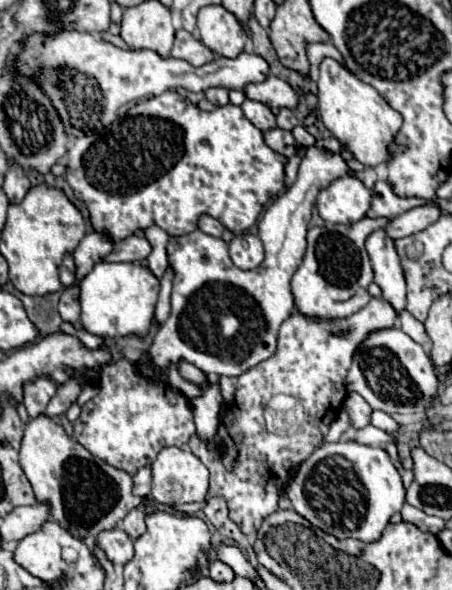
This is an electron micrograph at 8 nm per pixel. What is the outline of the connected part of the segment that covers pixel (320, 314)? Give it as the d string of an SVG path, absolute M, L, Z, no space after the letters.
M363 217L353 225L325 225L309 229L307 253L291 279L295 307L299 313L319 321L343 319L357 313L371 301L367 287L373 281L373 269L365 251L365 239L385 223L387 219Z

